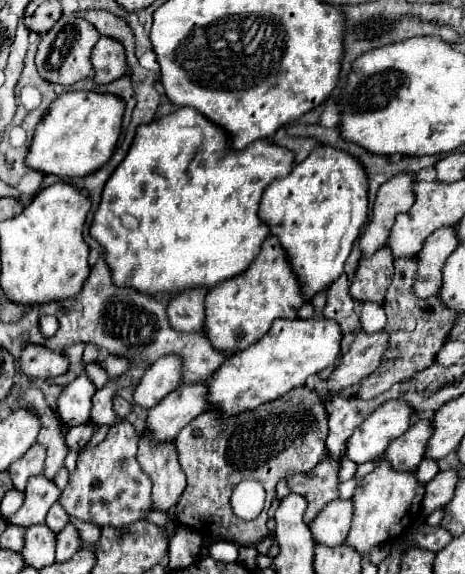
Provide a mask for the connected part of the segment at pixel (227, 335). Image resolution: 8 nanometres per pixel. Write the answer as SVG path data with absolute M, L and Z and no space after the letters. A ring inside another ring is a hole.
M270 235L262 243L260 255L244 273L210 289L206 295L204 331L212 345L216 345L220 351L236 353L264 337L266 331L270 331L274 319L296 319L298 309L304 303L306 299L302 295L302 285L290 267L288 255L278 237Z

